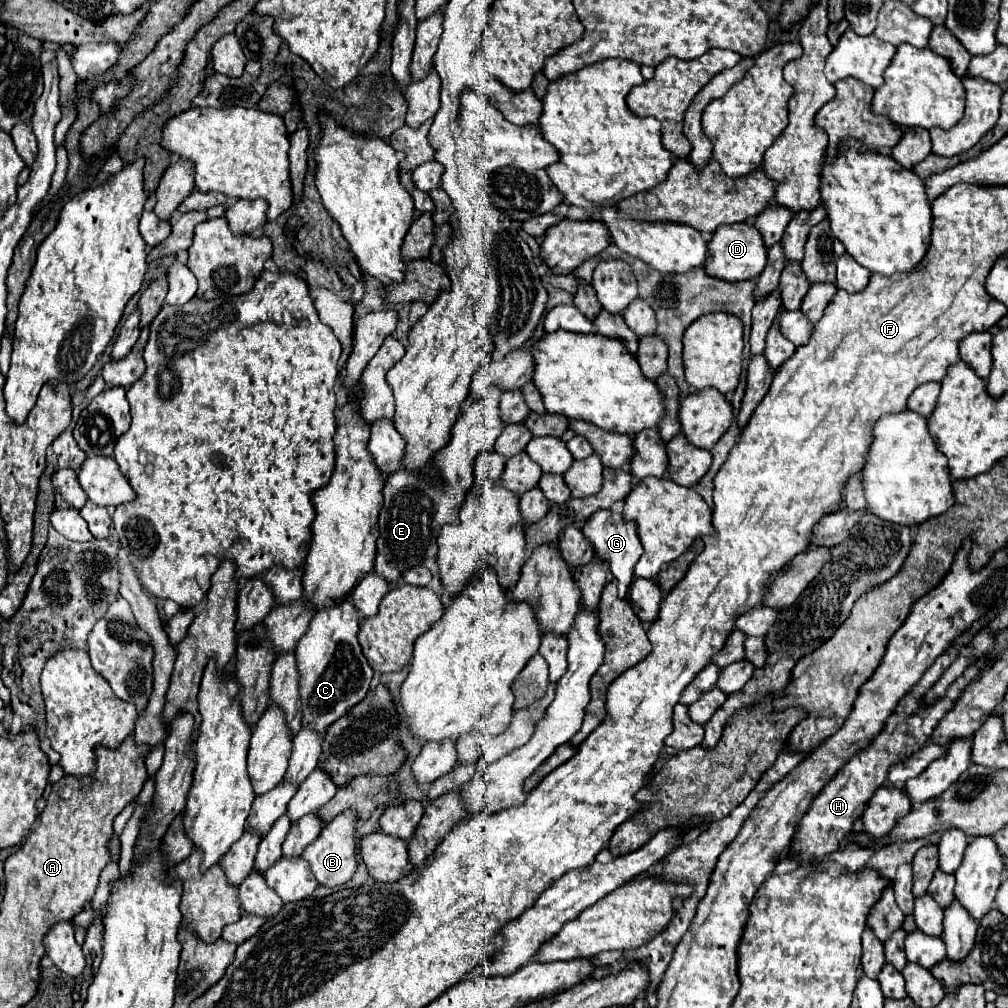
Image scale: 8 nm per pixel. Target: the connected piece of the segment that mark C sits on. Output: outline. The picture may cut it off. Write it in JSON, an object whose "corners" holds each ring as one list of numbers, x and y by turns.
{"corners":[[345,600,333,608,315,612,309,630,301,636,295,648,297,668,301,672,301,726,323,734,335,720,345,716,349,708,359,704,369,692,373,670,357,642,359,614,355,606]]}

